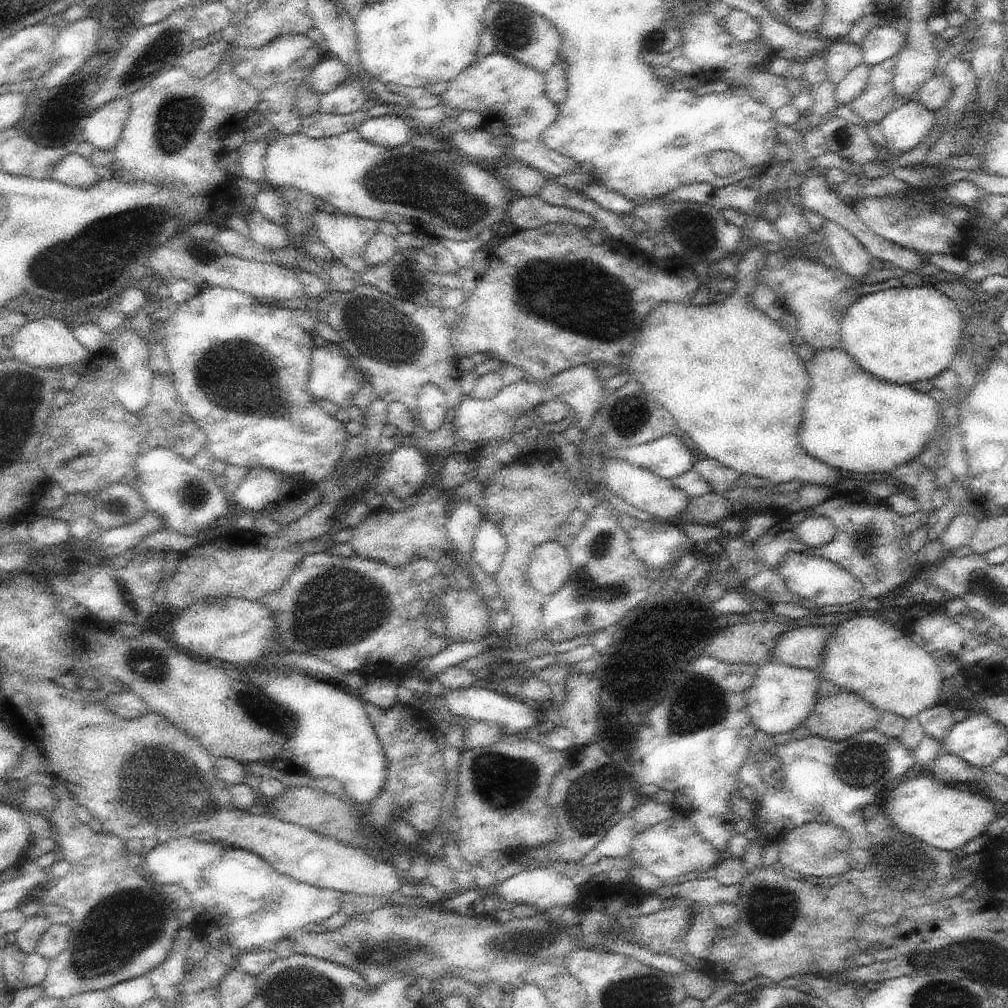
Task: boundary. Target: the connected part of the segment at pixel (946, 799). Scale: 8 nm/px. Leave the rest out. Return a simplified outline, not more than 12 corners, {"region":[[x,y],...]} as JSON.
{"region":[[935,778],[885,794],[897,830],[951,854],[995,818],[995,802]]}

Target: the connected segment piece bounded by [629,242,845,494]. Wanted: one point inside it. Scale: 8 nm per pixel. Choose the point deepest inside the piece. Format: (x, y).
(729, 376)

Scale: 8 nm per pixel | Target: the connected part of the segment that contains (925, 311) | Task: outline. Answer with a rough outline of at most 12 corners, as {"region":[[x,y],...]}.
{"region":[[933,286],[859,298],[841,348],[911,386],[951,368],[967,314]]}

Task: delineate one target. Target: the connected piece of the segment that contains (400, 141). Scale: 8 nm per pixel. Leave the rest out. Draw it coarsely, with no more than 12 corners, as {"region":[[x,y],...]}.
{"region":[[399,112],[367,118],[357,132],[365,142],[399,148],[413,124]]}

